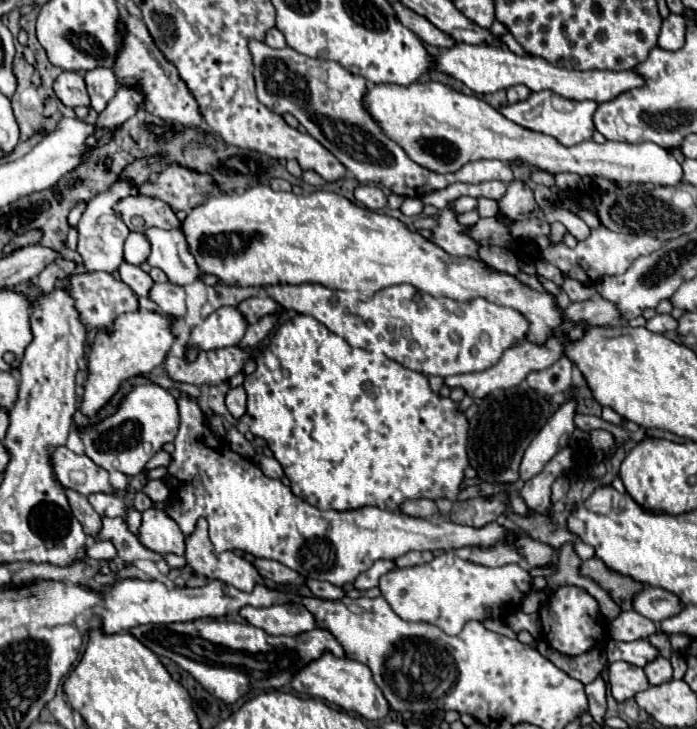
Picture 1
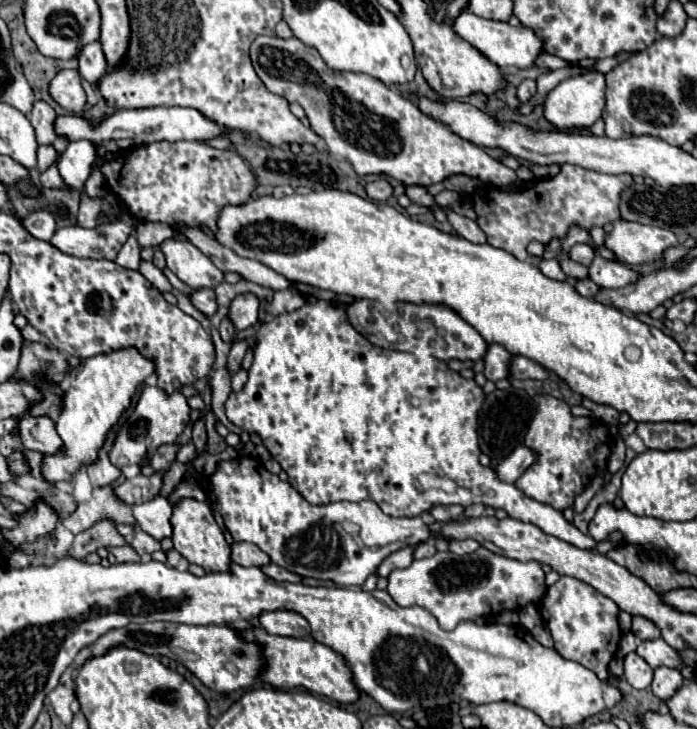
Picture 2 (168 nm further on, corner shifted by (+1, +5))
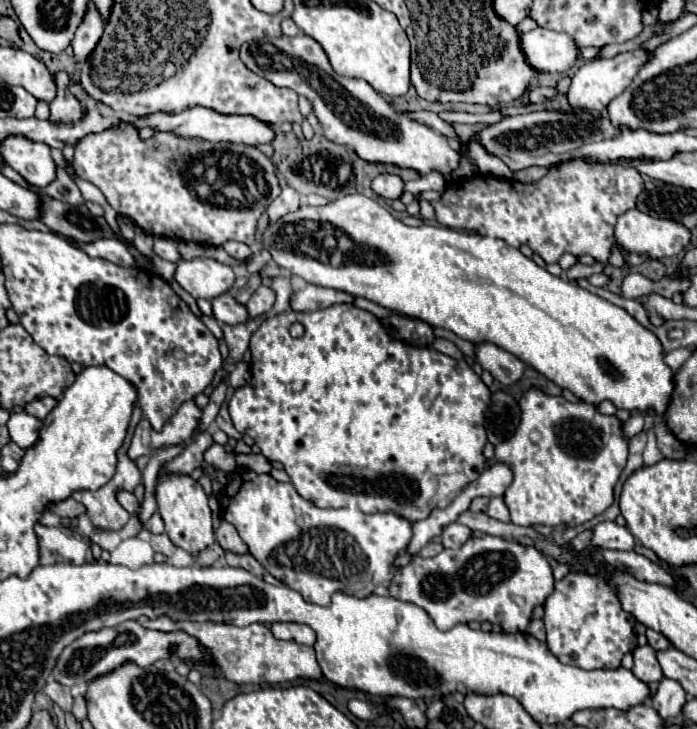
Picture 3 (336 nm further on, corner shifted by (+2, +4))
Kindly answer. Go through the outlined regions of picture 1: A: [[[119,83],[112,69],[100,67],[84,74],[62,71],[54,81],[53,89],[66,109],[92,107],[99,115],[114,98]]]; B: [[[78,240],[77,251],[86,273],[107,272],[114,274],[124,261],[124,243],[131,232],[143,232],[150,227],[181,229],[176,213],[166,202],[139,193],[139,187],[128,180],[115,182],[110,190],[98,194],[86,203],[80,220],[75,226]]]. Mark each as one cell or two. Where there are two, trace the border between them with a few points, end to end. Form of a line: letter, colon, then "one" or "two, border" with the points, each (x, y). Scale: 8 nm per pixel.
A: two, border (84, 74), (83, 79), (91, 106)
B: two, border (138, 193), (129, 193), (120, 197), (112, 207), (114, 213), (131, 231)

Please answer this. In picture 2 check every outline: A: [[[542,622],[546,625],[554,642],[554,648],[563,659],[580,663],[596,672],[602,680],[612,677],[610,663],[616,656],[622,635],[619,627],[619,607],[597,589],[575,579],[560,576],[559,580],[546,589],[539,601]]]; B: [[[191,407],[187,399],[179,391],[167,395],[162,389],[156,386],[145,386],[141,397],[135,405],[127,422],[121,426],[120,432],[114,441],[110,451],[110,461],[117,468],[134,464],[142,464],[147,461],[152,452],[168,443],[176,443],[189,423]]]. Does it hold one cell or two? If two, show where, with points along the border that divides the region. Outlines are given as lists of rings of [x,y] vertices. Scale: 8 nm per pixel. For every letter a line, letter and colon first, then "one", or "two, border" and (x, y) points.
A: one
B: one

